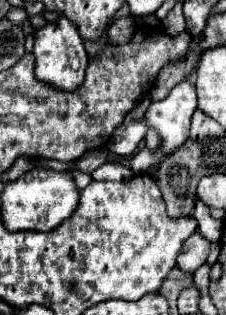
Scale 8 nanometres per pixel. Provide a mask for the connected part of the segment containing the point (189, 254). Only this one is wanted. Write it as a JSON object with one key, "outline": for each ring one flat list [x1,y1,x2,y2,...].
{"outline":[[194,232,182,246,178,258,176,258,176,266,180,266,182,272,192,274,196,272,208,258,210,252,210,242,206,238,200,236,200,232]]}

